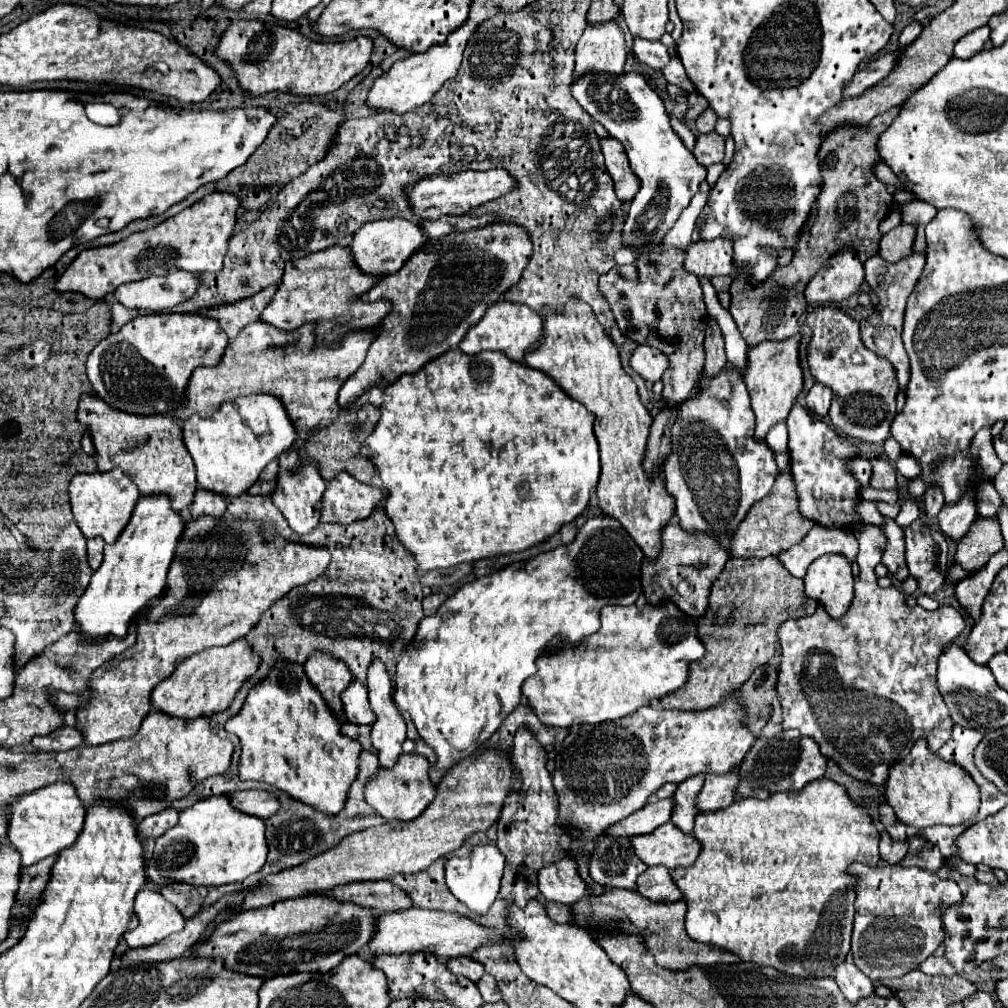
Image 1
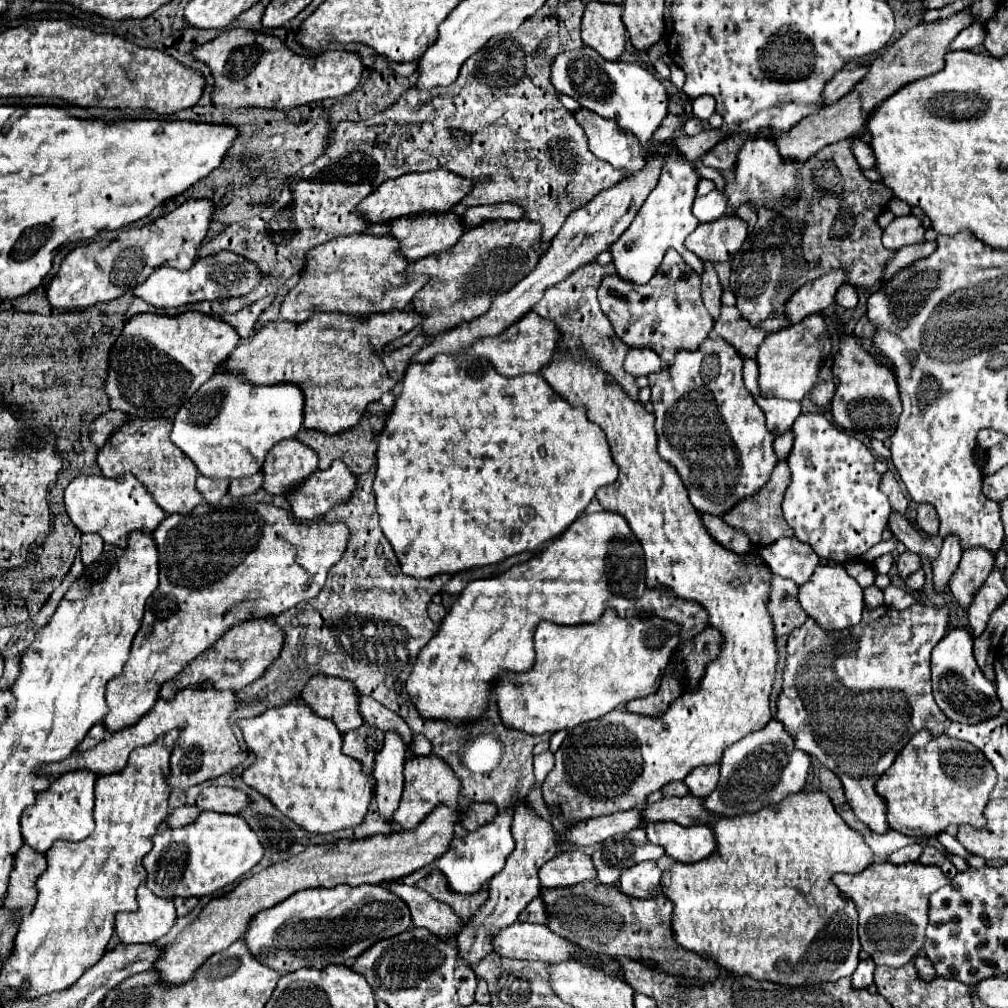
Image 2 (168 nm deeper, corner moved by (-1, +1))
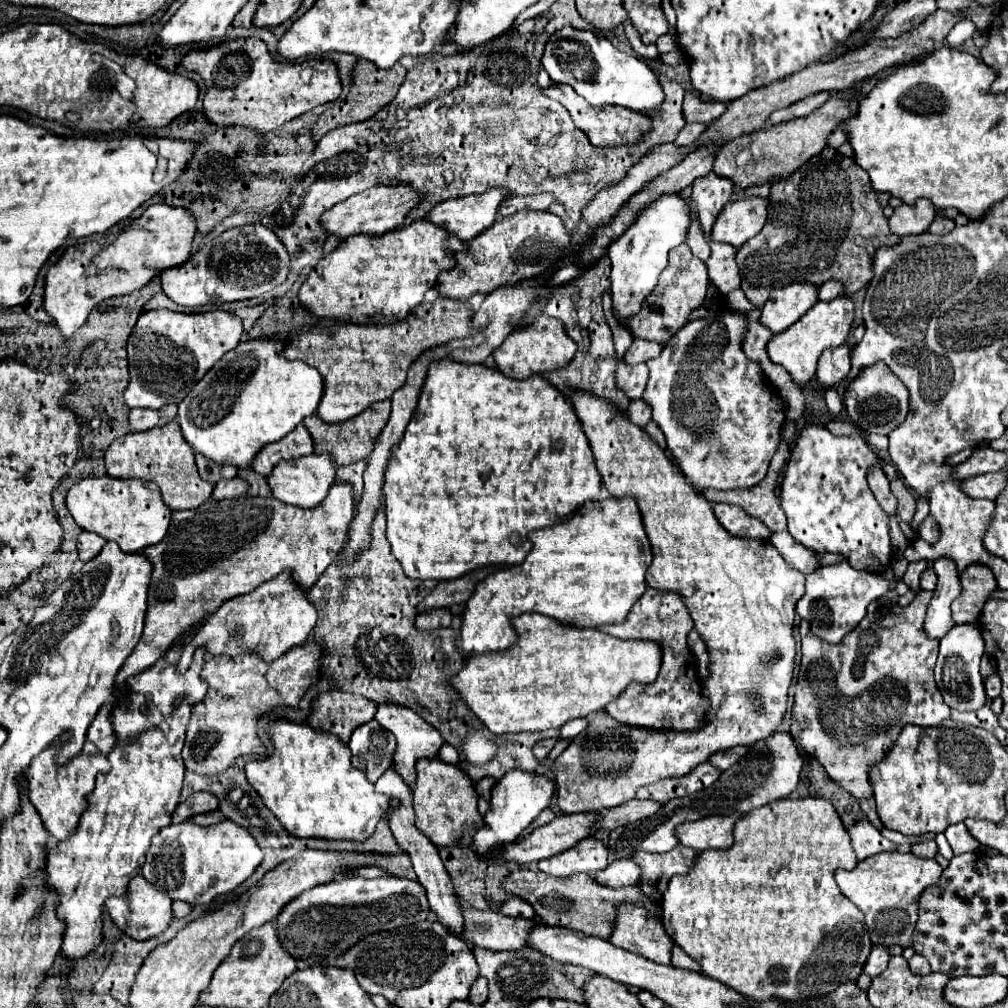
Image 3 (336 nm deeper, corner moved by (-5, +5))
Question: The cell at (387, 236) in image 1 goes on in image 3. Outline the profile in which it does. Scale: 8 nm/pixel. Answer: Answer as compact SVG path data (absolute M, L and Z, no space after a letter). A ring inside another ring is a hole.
M489 189L489 193L447 199L427 213L427 221L445 227L463 243L471 241L497 221L499 203L507 199L507 189Z

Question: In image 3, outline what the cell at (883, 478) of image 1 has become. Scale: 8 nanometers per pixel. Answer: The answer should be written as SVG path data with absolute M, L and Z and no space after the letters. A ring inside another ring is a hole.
M897 477L895 481L891 481L891 491L893 491L893 495L899 501L899 517L905 523L909 523L911 517L915 515L915 497L913 497L911 489L903 483L903 479Z

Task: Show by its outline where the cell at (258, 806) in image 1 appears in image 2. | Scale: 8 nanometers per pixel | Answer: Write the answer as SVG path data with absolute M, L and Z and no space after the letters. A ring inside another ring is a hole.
M205 787L197 797L197 807L201 811L217 813L239 813L249 803L247 795L231 787Z

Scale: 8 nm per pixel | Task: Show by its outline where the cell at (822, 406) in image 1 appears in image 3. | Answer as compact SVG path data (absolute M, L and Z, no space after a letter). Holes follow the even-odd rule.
M847 345L827 349L827 353L823 353L823 357L819 359L815 381L821 383L823 387L833 387L849 375L849 369L851 369L851 361L849 361Z

